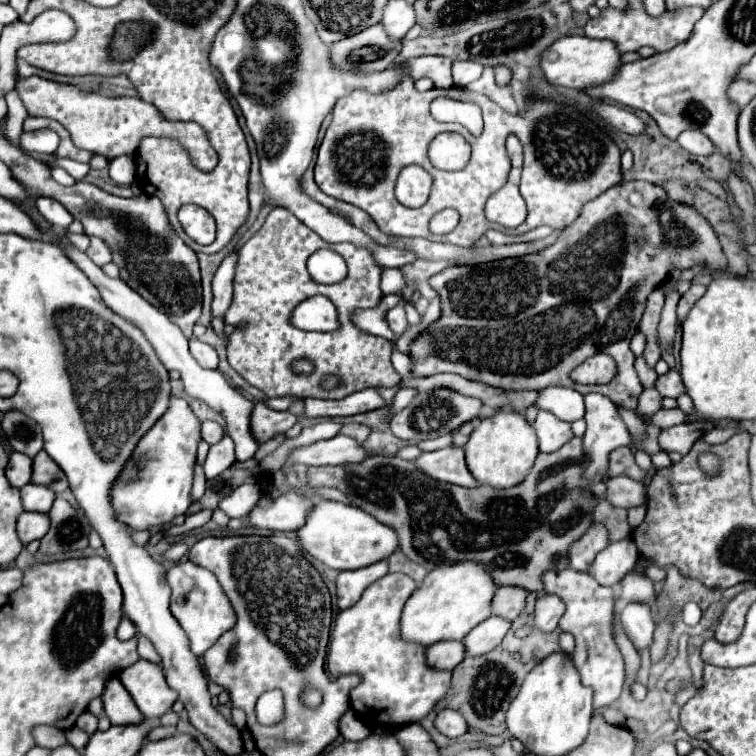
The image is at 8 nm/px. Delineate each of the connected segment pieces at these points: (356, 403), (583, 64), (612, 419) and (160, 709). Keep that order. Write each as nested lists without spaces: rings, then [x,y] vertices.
[[[364,388],[360,392],[354,392],[346,396],[344,400],[316,400],[308,398],[306,400],[306,414],[312,418],[324,416],[324,418],[334,418],[334,416],[354,416],[370,410],[378,410],[388,406],[386,400],[378,394],[376,388]]]
[[[564,36],[556,40],[540,60],[540,68],[544,70],[546,78],[554,86],[574,88],[574,90],[586,90],[594,86],[602,86],[606,82],[612,82],[622,66],[622,52],[616,50],[616,44],[612,40],[592,40],[586,36]]]
[[[586,394],[584,396],[584,402],[586,402],[586,434],[584,434],[584,452],[586,452],[586,458],[588,458],[588,466],[586,466],[586,476],[592,480],[592,482],[598,482],[604,478],[606,474],[606,466],[608,466],[608,454],[614,450],[614,448],[620,448],[628,442],[632,442],[630,438],[630,432],[624,424],[624,420],[620,418],[618,414],[618,408],[612,404],[610,398],[606,398],[604,394]]]
[[[138,660],[118,674],[124,688],[130,692],[144,718],[160,718],[176,702],[176,692],[166,684],[158,664]]]

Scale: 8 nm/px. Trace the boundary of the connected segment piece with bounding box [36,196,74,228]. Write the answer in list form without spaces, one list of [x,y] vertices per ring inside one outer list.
[[[38,198],[36,200],[36,208],[38,208],[38,212],[52,224],[52,226],[58,226],[58,228],[68,228],[70,226],[70,222],[74,220],[72,218],[72,214],[60,204],[60,202],[56,202],[56,200],[52,200],[52,198]]]

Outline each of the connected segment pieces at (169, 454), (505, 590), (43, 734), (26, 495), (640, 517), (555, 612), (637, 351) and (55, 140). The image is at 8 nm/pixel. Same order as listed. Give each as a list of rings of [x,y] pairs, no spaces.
[[[172,396],[168,412],[138,442],[132,458],[112,488],[112,506],[120,522],[130,528],[146,530],[148,526],[162,528],[176,516],[186,514],[192,504],[190,490],[194,480],[196,450],[202,440],[200,426],[202,422],[194,416],[188,402]]]
[[[500,586],[492,602],[492,614],[498,614],[512,622],[524,610],[526,596],[528,590],[520,590],[520,586]]]
[[[52,726],[34,728],[34,738],[36,738],[36,744],[42,748],[60,748],[60,746],[68,744],[66,734],[58,728],[52,728]]]
[[[26,484],[20,490],[20,494],[24,510],[28,512],[48,512],[56,498],[56,494],[52,494],[52,490],[48,490],[46,486],[34,486],[34,484]]]
[[[645,504],[639,507],[628,509],[628,523],[631,527],[631,530],[634,530],[642,523],[645,518],[646,511],[647,506]]]
[[[544,594],[538,598],[536,610],[534,610],[534,620],[542,632],[552,632],[558,626],[562,614],[564,614],[564,602],[560,596]]]
[[[637,331],[630,341],[630,349],[635,357],[640,357],[643,354],[645,348],[645,336],[642,332]]]
[[[36,130],[36,132],[24,132],[22,134],[22,146],[30,152],[46,152],[54,154],[58,150],[60,138],[54,130]]]

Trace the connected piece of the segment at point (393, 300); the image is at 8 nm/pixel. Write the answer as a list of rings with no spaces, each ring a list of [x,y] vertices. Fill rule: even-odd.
[[[390,294],[382,300],[382,304],[378,308],[368,308],[368,310],[354,310],[352,312],[352,322],[356,328],[360,328],[362,332],[366,334],[372,334],[372,336],[380,336],[380,338],[386,338],[390,342],[396,342],[398,340],[398,334],[394,334],[390,328],[388,328],[388,322],[386,322],[386,312],[390,308],[394,308],[396,304],[400,302],[410,302],[414,304],[416,302],[416,296],[412,298],[404,298],[400,294]]]

